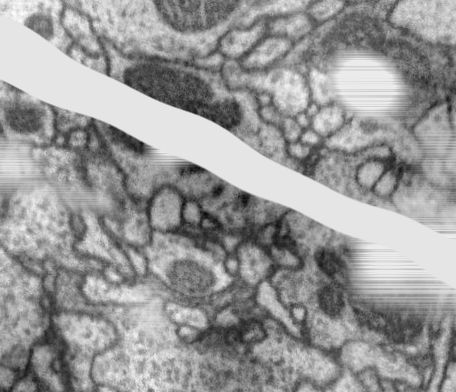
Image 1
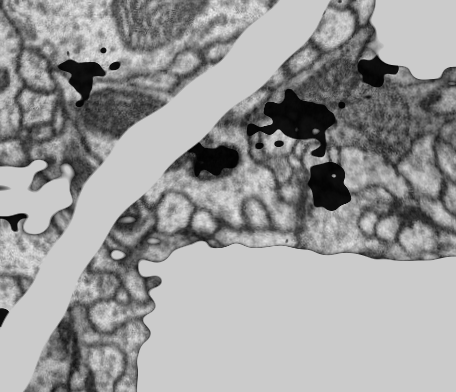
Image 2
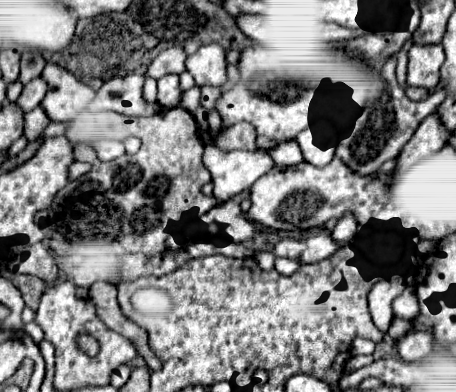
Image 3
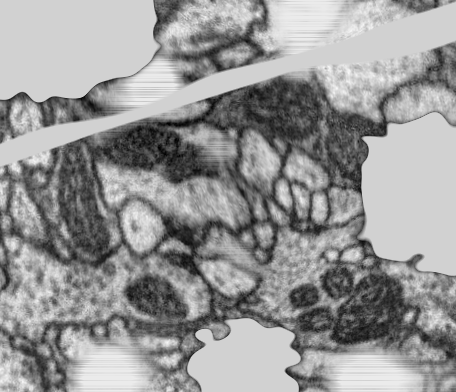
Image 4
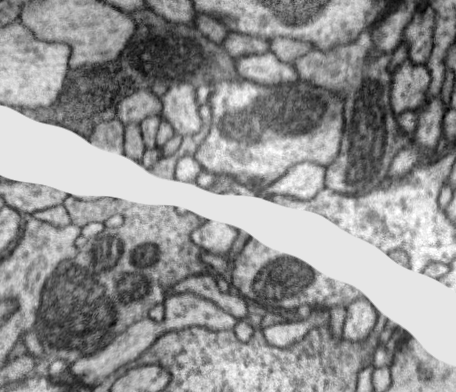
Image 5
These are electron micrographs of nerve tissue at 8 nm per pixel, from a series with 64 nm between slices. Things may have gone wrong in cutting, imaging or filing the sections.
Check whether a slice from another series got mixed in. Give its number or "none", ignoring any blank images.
none

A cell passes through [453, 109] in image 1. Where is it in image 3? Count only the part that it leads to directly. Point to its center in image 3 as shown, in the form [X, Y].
[31, 96]

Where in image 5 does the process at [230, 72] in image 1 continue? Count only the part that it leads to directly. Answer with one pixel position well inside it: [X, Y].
[179, 108]

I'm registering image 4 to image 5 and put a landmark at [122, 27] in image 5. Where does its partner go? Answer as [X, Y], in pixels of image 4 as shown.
[318, 75]

